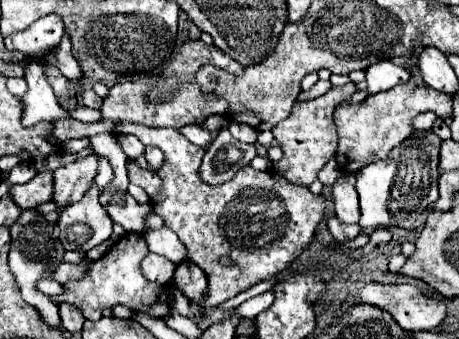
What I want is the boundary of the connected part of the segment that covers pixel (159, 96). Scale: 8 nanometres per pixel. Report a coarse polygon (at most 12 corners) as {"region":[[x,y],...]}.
{"region":[[185,42],[163,74],[113,90],[103,120],[151,128],[203,124],[229,106],[203,94],[205,64],[243,72],[217,46]]}

